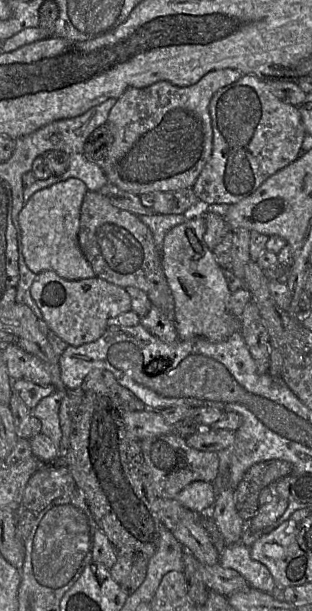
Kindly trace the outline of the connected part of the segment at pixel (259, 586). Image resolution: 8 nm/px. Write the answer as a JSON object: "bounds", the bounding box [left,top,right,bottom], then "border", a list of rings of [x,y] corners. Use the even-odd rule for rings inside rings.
{"bounds":[219,543,276,594],"border":[[[237,543],[225,546],[219,553],[223,568],[237,571],[250,587],[271,594],[276,588],[275,580],[268,568],[251,557],[250,547]]]}

